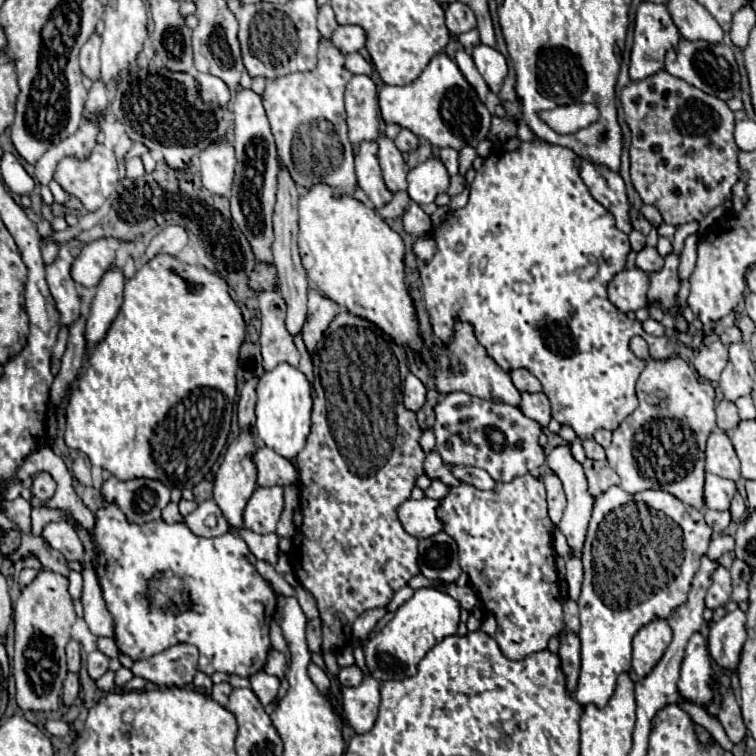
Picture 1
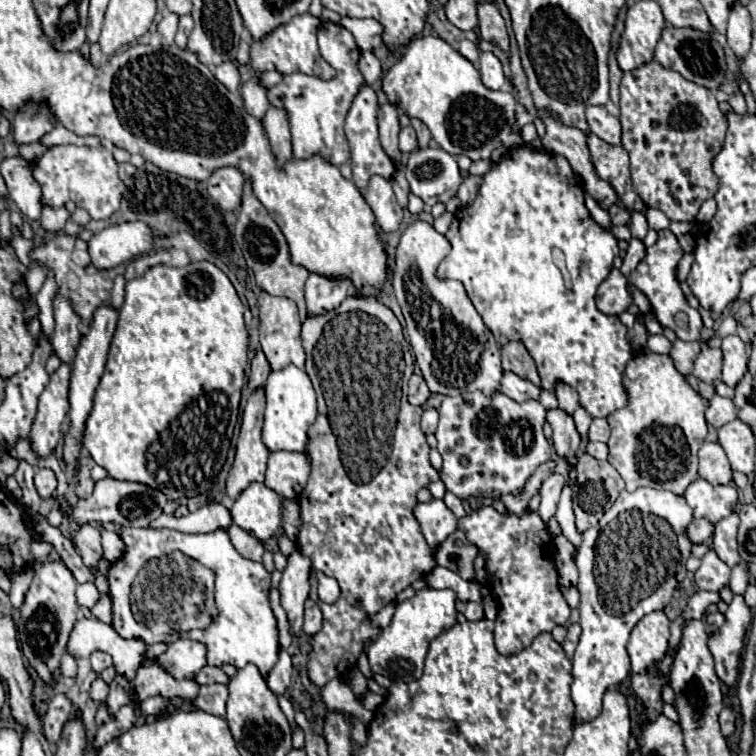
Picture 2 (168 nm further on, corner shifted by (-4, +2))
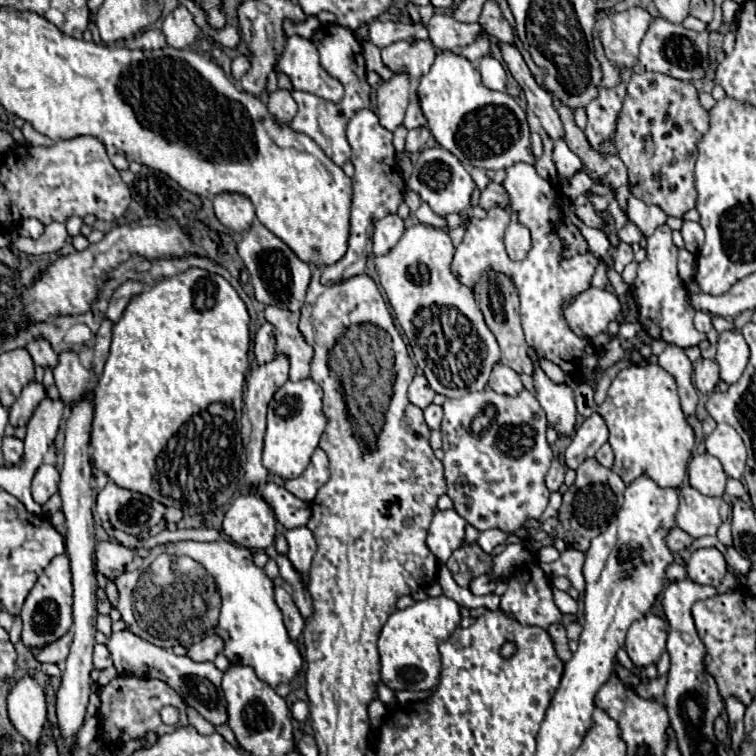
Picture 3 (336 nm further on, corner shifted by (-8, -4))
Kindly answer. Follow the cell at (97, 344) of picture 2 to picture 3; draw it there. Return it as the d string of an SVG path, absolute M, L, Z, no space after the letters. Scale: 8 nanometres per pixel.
M87 396L87 400L83 400L83 404L75 404L75 408L71 408L69 416L67 416L67 424L65 424L65 464L61 470L61 482L59 482L59 494L63 498L63 514L65 514L65 524L67 524L67 536L65 536L65 548L67 548L67 556L71 560L71 572L73 572L73 642L71 642L71 650L69 656L65 660L65 670L63 670L63 678L61 678L61 686L57 690L57 718L59 718L59 728L63 738L73 738L79 728L83 726L83 716L85 716L85 708L89 702L89 694L91 694L91 676L89 672L93 670L93 646L95 646L95 620L97 620L97 568L95 568L95 526L93 526L93 494L91 494L91 458L89 458L89 432L91 432L91 416L93 416L93 404L91 404L91 396Z

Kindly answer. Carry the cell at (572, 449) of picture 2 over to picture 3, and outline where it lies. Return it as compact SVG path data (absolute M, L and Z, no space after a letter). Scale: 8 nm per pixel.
M529 348L529 358L535 368L531 376L535 382L535 396L541 402L549 424L555 426L559 436L571 436L577 424L577 408L575 408L573 390L567 384L555 384L545 376L545 372L539 366L537 352L533 348Z

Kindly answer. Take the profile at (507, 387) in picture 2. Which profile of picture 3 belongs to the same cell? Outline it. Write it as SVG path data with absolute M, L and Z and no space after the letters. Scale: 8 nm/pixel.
M497 362L491 370L491 376L489 376L489 388L493 388L495 392L499 394L509 394L509 396L515 396L515 392L519 392L519 388L523 388L521 380L519 380L519 374L515 370L511 370L509 366Z

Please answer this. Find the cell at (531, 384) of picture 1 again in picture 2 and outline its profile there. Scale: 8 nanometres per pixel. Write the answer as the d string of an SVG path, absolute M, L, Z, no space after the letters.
M509 342L507 346L503 346L501 356L503 356L503 370L505 372L513 372L513 374L533 382L535 386L541 384L539 374L537 374L537 366L521 342Z

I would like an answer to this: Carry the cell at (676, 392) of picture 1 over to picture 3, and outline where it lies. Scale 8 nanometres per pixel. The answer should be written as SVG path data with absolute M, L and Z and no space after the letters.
M647 364L645 368L629 366L621 370L617 378L611 382L607 400L601 406L597 406L597 412L605 418L609 428L609 444L615 452L613 472L619 474L625 484L641 476L643 470L661 488L677 488L687 482L687 460L695 446L695 434L679 408L679 396L677 396L677 386L673 376L663 372L659 364Z

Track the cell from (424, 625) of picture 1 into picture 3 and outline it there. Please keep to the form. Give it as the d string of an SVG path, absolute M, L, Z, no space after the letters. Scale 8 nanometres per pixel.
M447 596L427 598L411 608L395 610L381 628L377 648L381 656L381 682L391 690L433 690L439 684L441 656L437 646L459 626L459 604Z

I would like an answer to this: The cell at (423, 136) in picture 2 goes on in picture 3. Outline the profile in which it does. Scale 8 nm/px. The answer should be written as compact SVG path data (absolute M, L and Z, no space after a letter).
M413 96L411 102L409 102L409 108L407 108L407 114L405 114L403 126L411 130L411 128L419 128L419 126L423 126L423 124L427 124L427 120L425 120L425 116L423 116L423 112L421 112L419 98Z

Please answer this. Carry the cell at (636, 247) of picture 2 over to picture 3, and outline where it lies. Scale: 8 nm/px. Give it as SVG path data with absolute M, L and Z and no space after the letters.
M619 242L617 244L617 250L615 250L615 254L613 254L613 266L615 266L615 270L617 272L623 272L623 266L627 266L629 262L633 260L633 250L631 250L631 246L629 244L625 244L625 242Z

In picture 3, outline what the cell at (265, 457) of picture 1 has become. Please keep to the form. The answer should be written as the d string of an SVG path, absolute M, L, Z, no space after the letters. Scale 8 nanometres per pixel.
M317 448L315 454L313 454L313 458L311 458L311 462L309 462L309 466L307 466L307 470L299 478L285 480L283 484L299 500L311 502L315 498L317 490L327 480L329 480L329 458L327 458L327 454L321 448Z

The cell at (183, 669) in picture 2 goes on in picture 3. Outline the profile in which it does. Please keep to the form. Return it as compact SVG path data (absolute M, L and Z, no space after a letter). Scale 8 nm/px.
M209 632L201 642L193 644L193 646L189 648L187 656L191 656L195 662L205 662L205 660L213 662L215 656L217 656L219 652L223 652L223 646L225 646L225 644L223 644L223 638L217 636L215 632Z

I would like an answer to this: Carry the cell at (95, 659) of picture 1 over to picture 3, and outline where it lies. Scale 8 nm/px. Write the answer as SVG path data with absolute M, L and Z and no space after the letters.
M95 644L95 652L93 652L93 664L97 670L103 670L103 668L109 668L113 666L113 660L111 660L111 654L107 650L105 644Z

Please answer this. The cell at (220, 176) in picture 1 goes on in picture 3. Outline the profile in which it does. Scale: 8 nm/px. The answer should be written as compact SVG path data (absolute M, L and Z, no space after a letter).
M225 192L223 196L217 196L213 204L215 204L215 216L219 218L219 222L233 232L241 234L249 230L249 226L255 220L255 208L251 200L247 200L247 196Z

